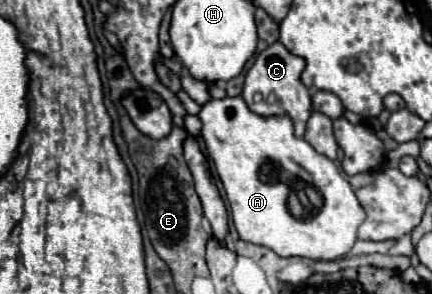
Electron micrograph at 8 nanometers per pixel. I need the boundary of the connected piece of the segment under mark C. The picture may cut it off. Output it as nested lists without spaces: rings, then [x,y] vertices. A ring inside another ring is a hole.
[[[275,42],[273,46],[265,48],[255,64],[251,66],[251,70],[247,72],[245,76],[245,88],[243,88],[243,98],[245,102],[249,104],[249,108],[261,116],[273,116],[273,114],[289,114],[293,118],[293,124],[295,124],[295,136],[303,136],[305,132],[305,124],[311,116],[311,94],[307,90],[307,86],[301,82],[301,72],[305,68],[305,60],[301,56],[295,56],[295,54],[289,54],[289,50],[285,50],[285,46],[281,42]],[[255,92],[261,92],[263,94],[263,100],[267,100],[269,94],[275,94],[275,100],[273,104],[269,102],[259,102],[259,104],[251,104],[253,100],[253,94]]]

